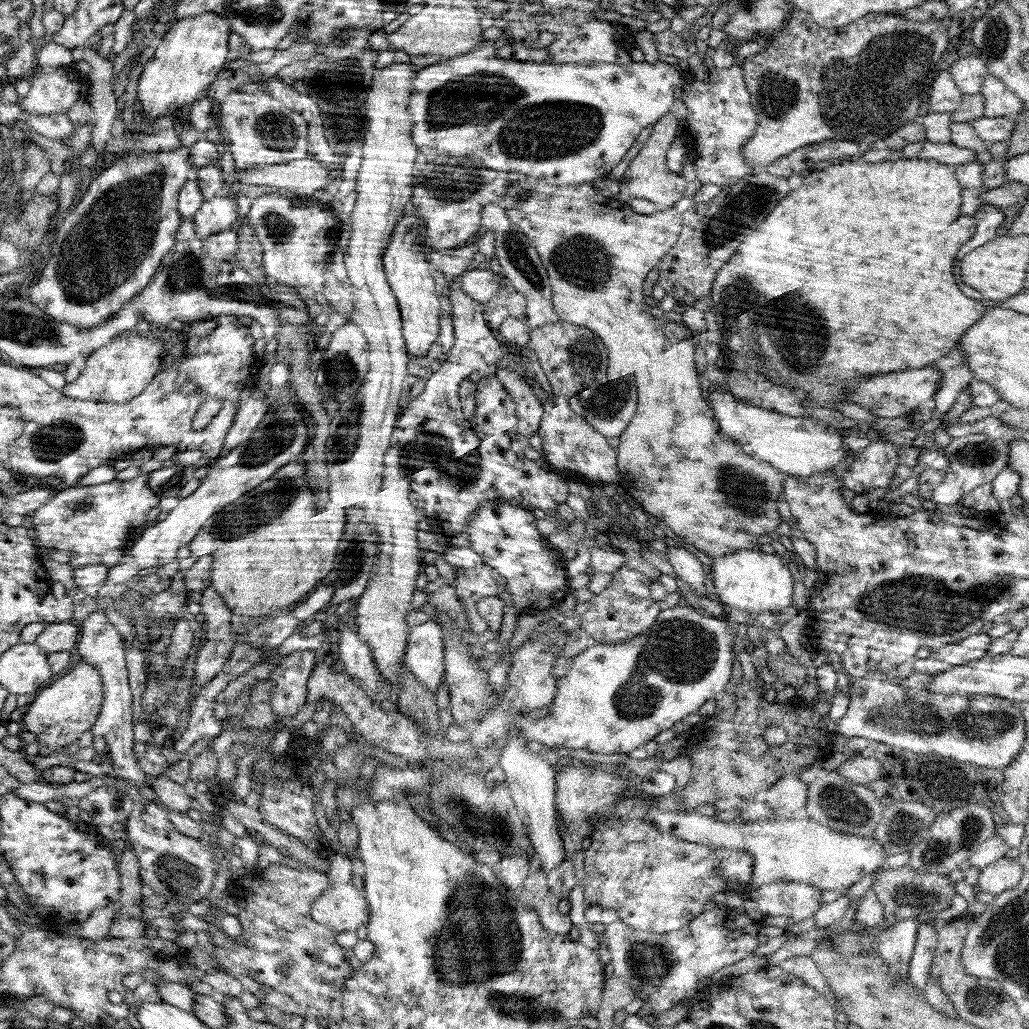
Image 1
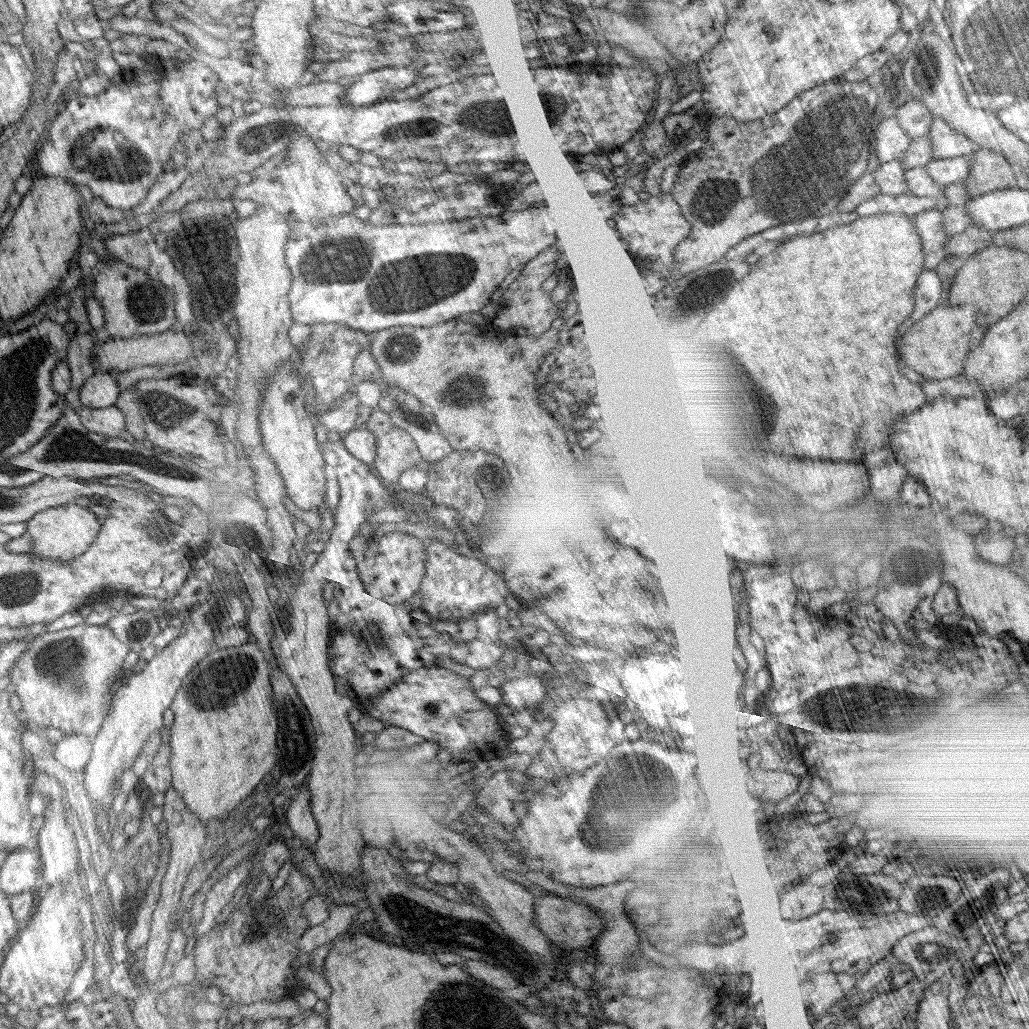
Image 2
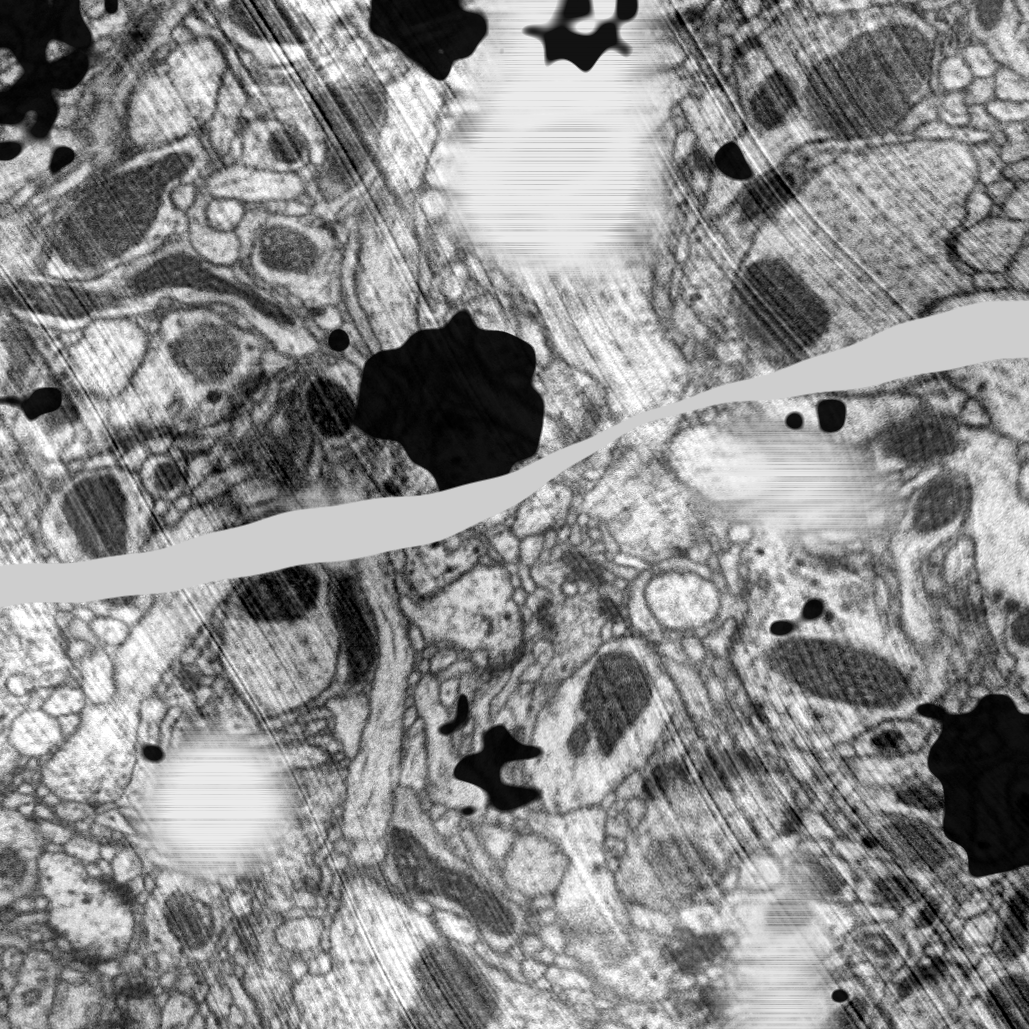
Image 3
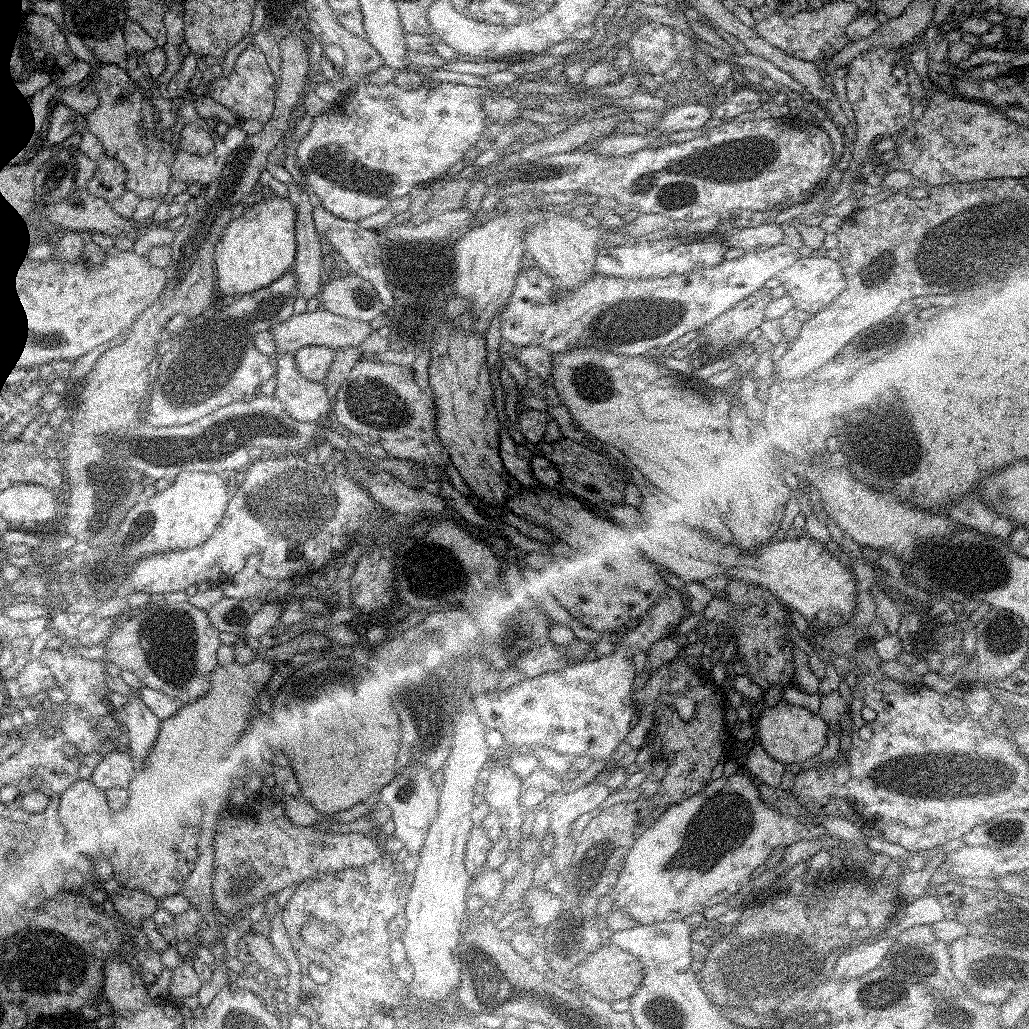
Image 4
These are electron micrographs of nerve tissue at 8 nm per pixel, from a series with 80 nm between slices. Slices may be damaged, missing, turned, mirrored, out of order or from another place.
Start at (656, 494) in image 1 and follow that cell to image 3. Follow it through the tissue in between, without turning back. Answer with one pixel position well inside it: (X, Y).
(593, 289)

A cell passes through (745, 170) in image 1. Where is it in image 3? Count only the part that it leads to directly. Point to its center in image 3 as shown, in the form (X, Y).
(716, 116)

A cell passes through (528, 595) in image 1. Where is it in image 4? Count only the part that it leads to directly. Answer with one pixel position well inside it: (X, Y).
(590, 707)

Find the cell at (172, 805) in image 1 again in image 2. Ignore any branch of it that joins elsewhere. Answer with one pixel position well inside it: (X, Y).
(145, 1016)

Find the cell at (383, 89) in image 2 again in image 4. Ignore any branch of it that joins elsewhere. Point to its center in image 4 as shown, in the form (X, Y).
(689, 116)

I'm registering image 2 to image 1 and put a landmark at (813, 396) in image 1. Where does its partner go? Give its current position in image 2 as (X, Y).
(766, 481)

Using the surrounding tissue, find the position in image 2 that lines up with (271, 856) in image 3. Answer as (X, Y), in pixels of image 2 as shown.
(250, 983)

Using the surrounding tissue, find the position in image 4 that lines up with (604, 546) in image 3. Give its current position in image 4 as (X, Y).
(726, 670)

